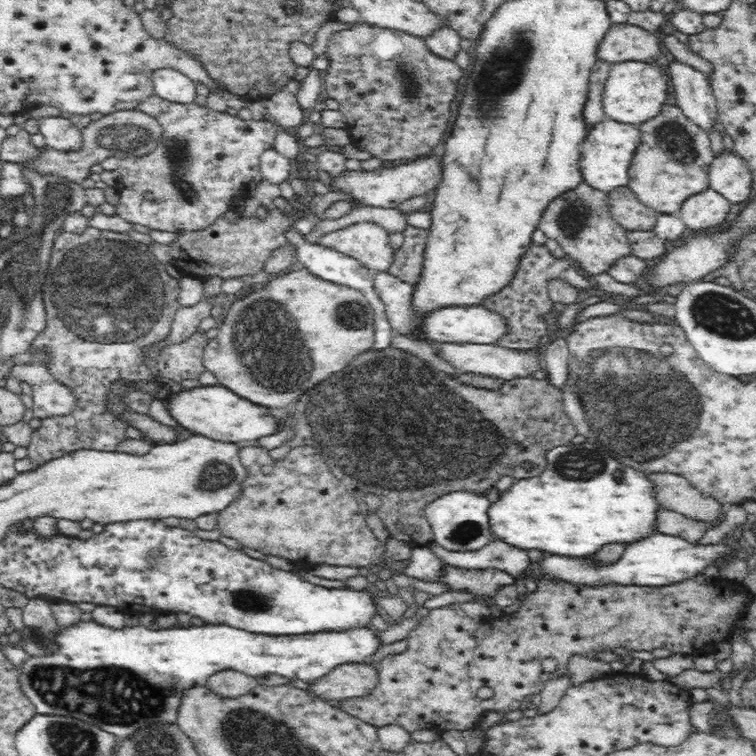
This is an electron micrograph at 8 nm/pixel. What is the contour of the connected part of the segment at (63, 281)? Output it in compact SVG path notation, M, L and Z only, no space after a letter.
M87 227L84 232L80 234L67 233L64 230L59 236L55 236L53 242L53 250L51 251L51 262L48 266L46 286L43 288L43 297L46 309L46 330L42 331L42 334L38 334L36 340L30 346L30 349L23 353L24 358L27 362L30 362L31 354L37 350L50 351L50 366L51 373L53 374L54 380L57 384L65 386L76 399L76 406L74 410L68 415L60 415L59 417L53 417L51 420L42 420L42 425L37 430L33 430L31 441L29 442L27 450L29 451L28 456L26 456L24 461L16 460L16 469L20 473L30 473L37 470L40 466L48 464L48 462L53 462L56 458L61 458L68 453L74 452L75 450L82 449L94 449L99 451L116 451L117 446L126 439L125 431L128 425L120 423L118 420L114 419L114 416L110 415L106 411L106 394L110 390L109 386L116 379L124 379L128 381L145 381L154 379L151 372L143 365L141 361L143 356L143 350L152 342L156 342L160 338L164 338L170 331L170 327L173 323L173 318L176 318L176 314L180 312L182 307L180 304L180 290L182 290L182 285L180 285L180 280L172 280L167 278L162 272L161 267L159 267L158 262L154 259L152 254L148 250L148 245L134 241L128 235L128 233L116 233L112 231L104 231L94 227Z

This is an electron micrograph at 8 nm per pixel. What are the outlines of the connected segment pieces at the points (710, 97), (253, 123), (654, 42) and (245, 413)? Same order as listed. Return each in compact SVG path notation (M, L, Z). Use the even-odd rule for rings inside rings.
M680 60L663 64L668 81L672 82L676 104L690 120L710 132L718 121L718 107L707 74Z
M154 94L139 102L133 110L155 118L161 126L161 135L152 153L141 157L127 155L120 159L117 170L121 178L115 186L120 199L115 208L118 216L132 224L148 226L151 230L206 230L229 210L232 201L248 196L248 183L260 178L259 162L262 153L273 149L276 136L286 129L282 128L282 125L278 126L276 122L272 123L268 118L242 120L237 116L214 111L195 103L183 105L165 101Z
M611 23L598 46L598 60L610 64L620 62L663 63L661 40L657 32L631 24Z
M200 386L170 394L166 400L166 412L180 428L216 442L236 444L242 440L258 440L279 431L276 418L268 409L244 402L224 386Z

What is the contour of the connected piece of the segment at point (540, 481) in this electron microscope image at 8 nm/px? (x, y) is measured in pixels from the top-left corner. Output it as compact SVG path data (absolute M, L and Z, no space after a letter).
M587 440L582 444L564 444L552 447L546 454L546 470L532 478L514 480L498 500L487 510L492 536L512 548L540 550L560 556L584 556L598 552L604 544L620 540L636 540L656 533L653 524L659 504L653 484L645 474L628 467L622 460L610 458L599 442Z

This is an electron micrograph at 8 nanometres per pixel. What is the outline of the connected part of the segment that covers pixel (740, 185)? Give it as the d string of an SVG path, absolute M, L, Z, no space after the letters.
M725 150L712 159L709 186L724 195L731 204L747 200L751 189L751 174L746 161L734 151Z

